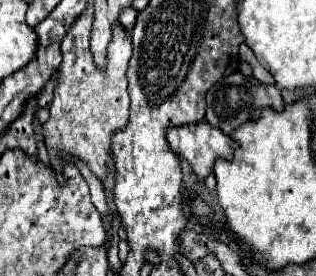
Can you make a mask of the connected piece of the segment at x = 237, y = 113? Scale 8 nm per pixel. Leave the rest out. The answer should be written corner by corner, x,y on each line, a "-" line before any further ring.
232,73
228,77
222,77
222,81
218,81
218,85
210,89
210,93
206,93
206,121
222,129
226,135
230,135
246,119
258,117
262,107
282,109
284,101
282,101
280,89
272,85
264,85
254,77
244,77
242,73

